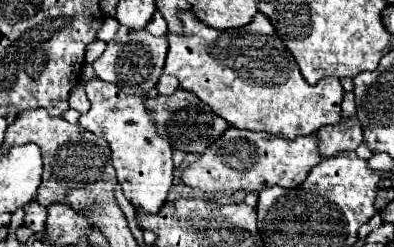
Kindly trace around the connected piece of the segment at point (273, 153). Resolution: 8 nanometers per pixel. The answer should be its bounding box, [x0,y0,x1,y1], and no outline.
[182,128,322,194]

